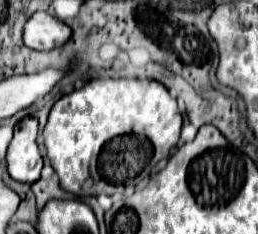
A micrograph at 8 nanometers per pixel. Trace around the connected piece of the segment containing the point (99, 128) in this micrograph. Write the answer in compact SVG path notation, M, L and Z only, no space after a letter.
M94 79L94 81L88 81L82 89L72 91L54 103L48 123L42 131L42 137L48 151L48 159L56 175L60 177L62 189L78 197L86 197L86 195L100 195L100 193L110 195L110 183L102 179L98 171L98 155L106 141L118 137L120 133L144 135L152 145L152 169L154 169L156 163L168 157L168 151L178 143L180 129L182 129L182 115L180 115L178 103L176 99L170 97L168 89L162 83L150 81L150 79Z

